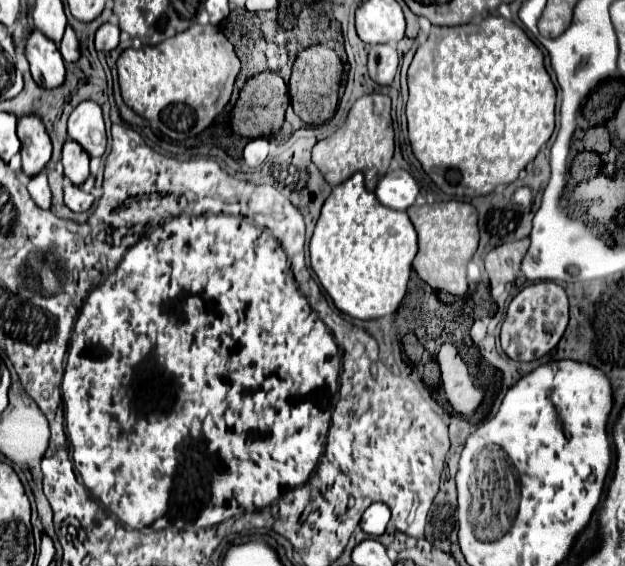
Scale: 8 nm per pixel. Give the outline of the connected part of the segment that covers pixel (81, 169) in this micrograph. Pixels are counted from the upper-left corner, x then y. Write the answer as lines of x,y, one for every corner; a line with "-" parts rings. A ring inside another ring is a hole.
67,139
63,145
63,167
65,177
69,177
71,183
83,185
89,177
89,153
73,139

